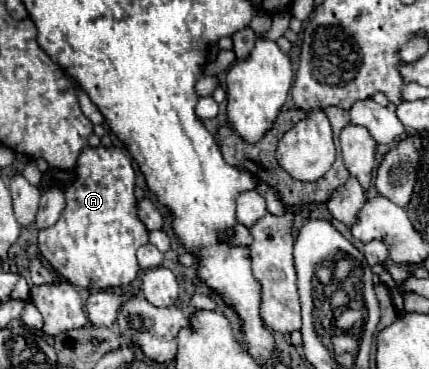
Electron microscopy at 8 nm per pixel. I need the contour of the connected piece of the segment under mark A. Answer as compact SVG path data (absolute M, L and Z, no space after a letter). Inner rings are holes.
M87 147L77 159L77 179L65 191L67 207L59 221L53 227L39 231L39 253L73 285L89 291L103 291L109 287L125 287L129 285L137 273L137 247L149 241L147 229L137 215L137 201L133 195L135 189L135 171L131 159L119 147Z

